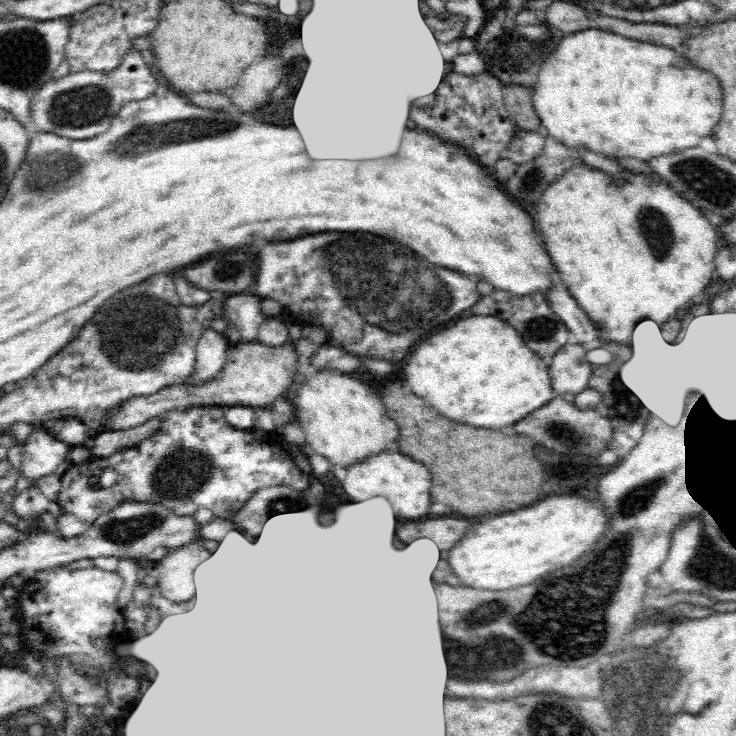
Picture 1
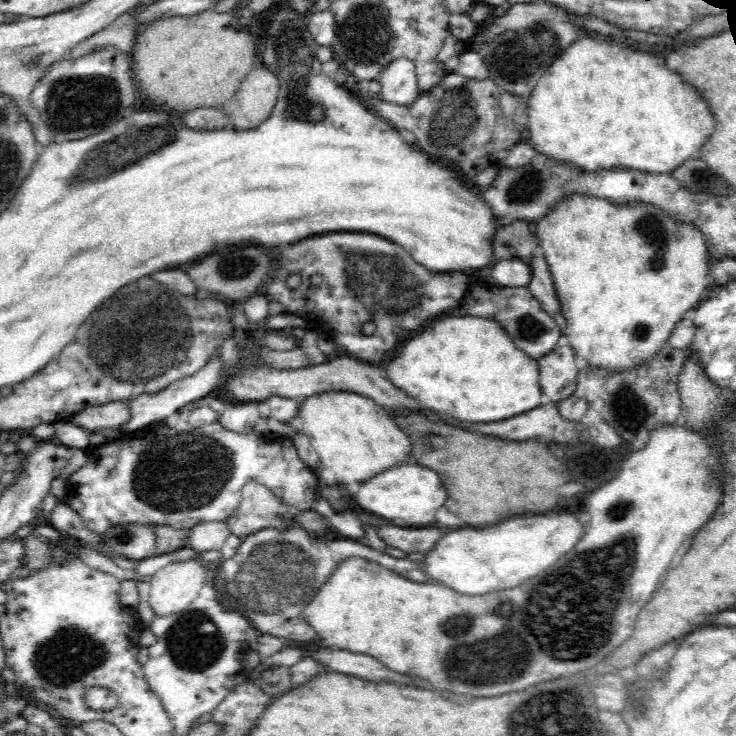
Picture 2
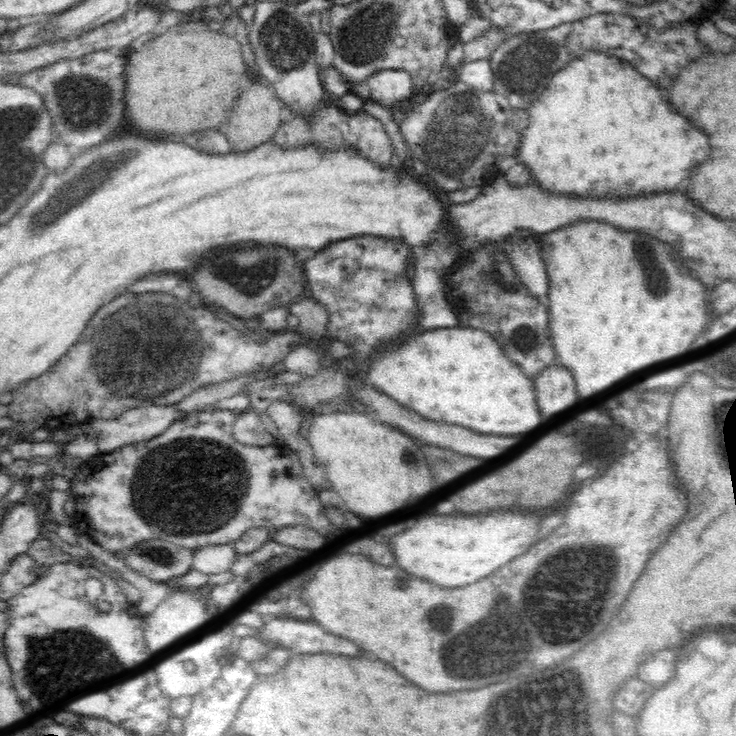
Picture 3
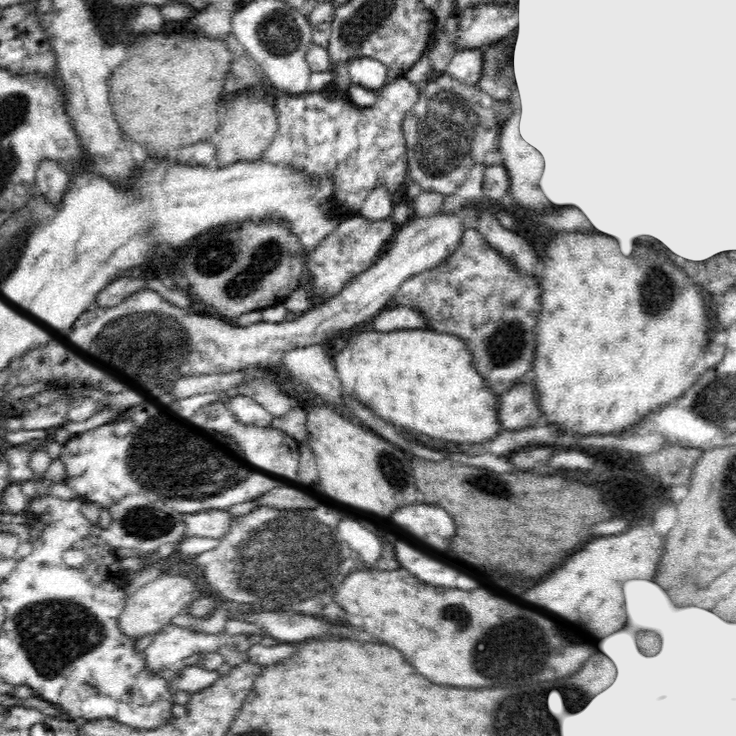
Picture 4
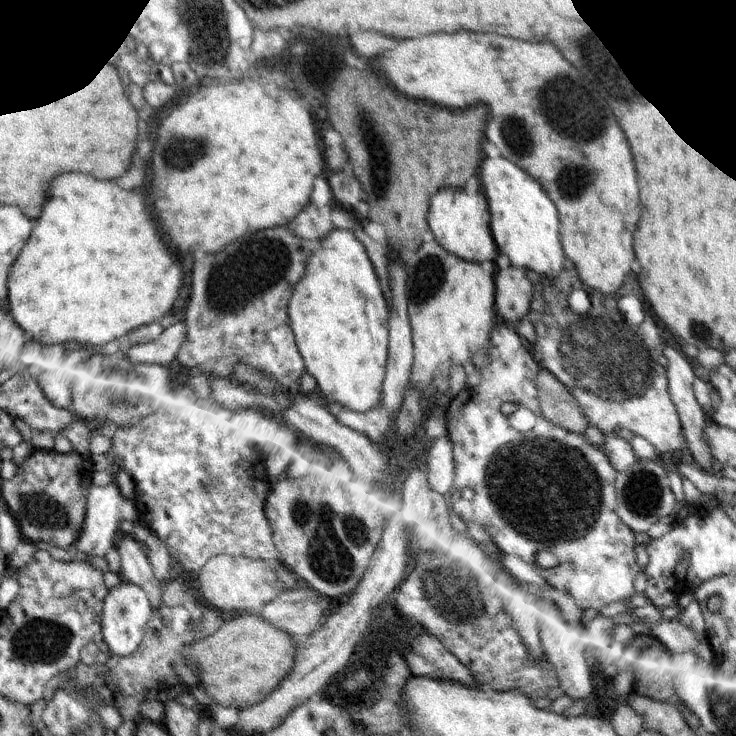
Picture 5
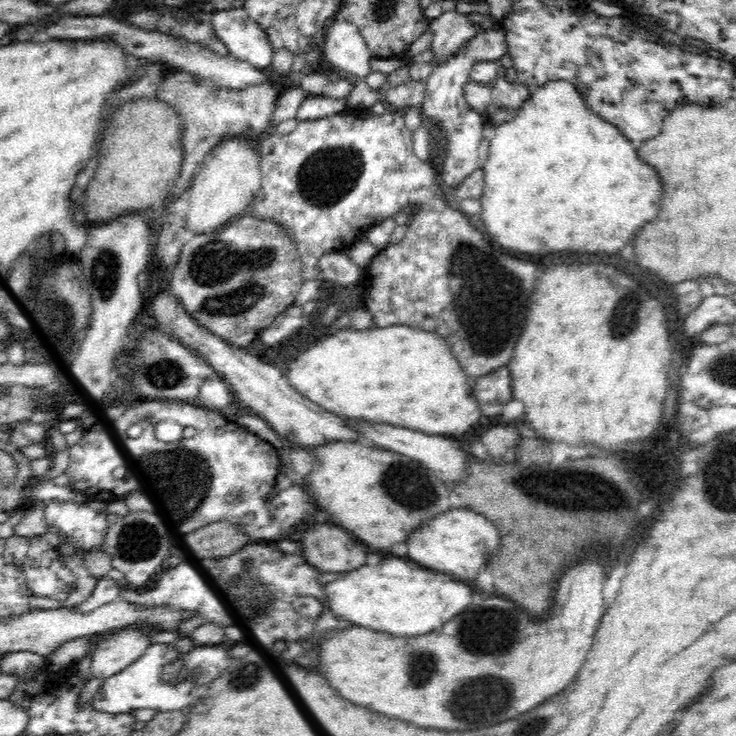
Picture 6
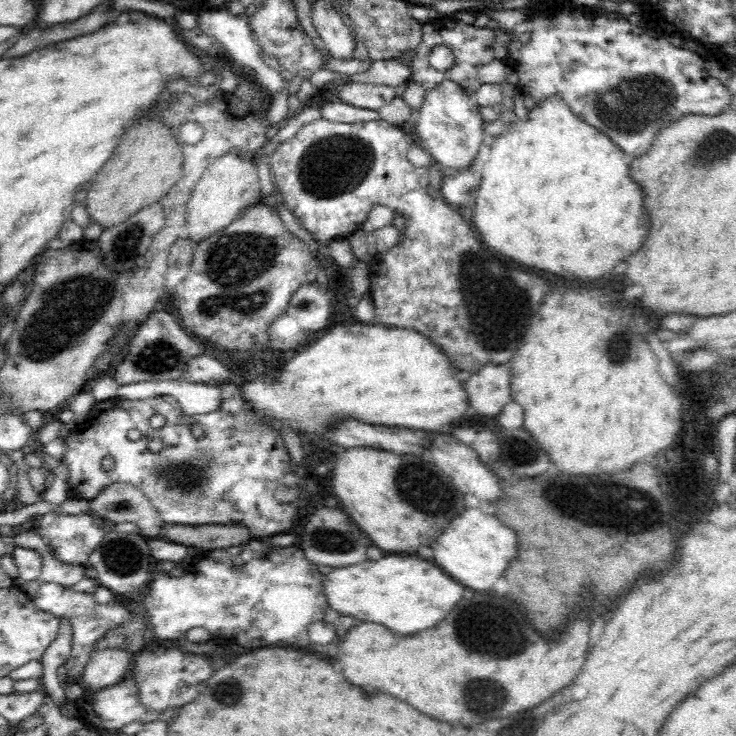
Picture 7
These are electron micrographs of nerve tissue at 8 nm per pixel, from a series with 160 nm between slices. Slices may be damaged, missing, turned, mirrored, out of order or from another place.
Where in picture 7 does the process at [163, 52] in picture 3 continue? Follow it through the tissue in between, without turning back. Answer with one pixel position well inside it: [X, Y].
[149, 162]

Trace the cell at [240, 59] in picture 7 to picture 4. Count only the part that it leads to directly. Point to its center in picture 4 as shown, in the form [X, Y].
[279, 38]

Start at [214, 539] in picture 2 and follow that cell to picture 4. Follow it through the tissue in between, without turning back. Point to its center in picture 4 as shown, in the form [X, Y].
[209, 523]

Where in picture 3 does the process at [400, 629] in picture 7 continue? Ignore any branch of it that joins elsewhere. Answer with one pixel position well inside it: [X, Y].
[449, 552]

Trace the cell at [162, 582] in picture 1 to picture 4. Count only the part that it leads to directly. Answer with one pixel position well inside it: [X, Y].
[147, 613]

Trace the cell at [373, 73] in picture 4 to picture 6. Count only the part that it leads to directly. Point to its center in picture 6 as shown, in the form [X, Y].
[342, 44]

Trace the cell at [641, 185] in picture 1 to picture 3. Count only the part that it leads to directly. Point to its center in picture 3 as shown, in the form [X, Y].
[622, 308]

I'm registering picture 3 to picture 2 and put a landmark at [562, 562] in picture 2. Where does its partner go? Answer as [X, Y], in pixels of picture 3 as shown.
[553, 546]

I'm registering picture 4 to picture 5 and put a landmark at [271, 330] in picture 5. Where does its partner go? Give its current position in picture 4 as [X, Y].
[434, 309]

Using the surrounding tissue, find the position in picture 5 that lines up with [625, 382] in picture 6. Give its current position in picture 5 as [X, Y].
[257, 111]

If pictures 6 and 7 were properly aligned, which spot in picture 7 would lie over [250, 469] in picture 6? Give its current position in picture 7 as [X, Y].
[268, 460]

